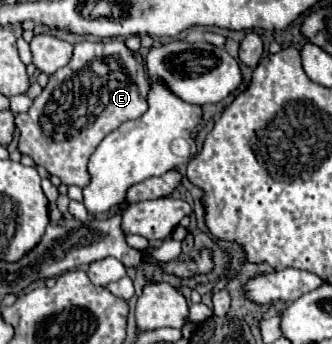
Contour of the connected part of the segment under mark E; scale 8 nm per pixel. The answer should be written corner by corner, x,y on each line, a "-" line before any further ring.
80,42
74,46
72,60
50,76
30,110
16,114
16,126
20,128
18,148
38,166
58,176
62,184
84,188
88,184
88,156
122,122
140,118
148,110
148,90
144,60
138,52
128,50
124,42

